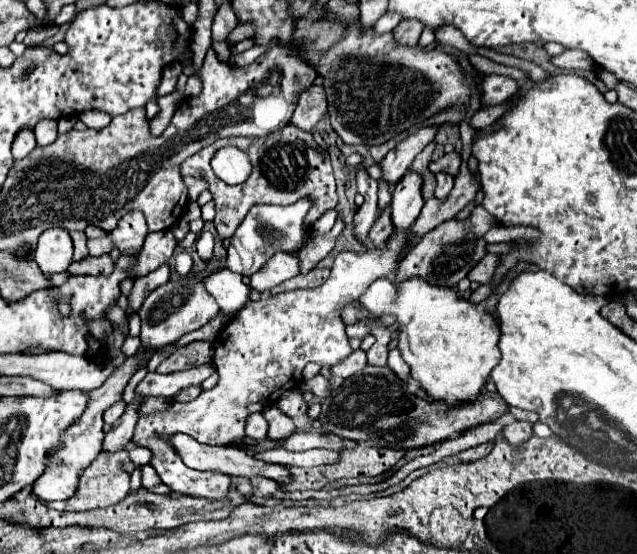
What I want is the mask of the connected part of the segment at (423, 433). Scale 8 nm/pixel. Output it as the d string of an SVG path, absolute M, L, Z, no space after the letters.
M367 365L363 371L347 377L325 401L321 401L321 413L317 421L327 429L327 433L341 439L387 449L413 449L439 443L481 423L495 421L507 411L509 409L503 405L499 395L491 397L491 393L483 393L475 405L463 405L463 409L451 409L451 413L443 413L439 405L431 405L427 399L409 395L405 391L405 383L389 367Z

